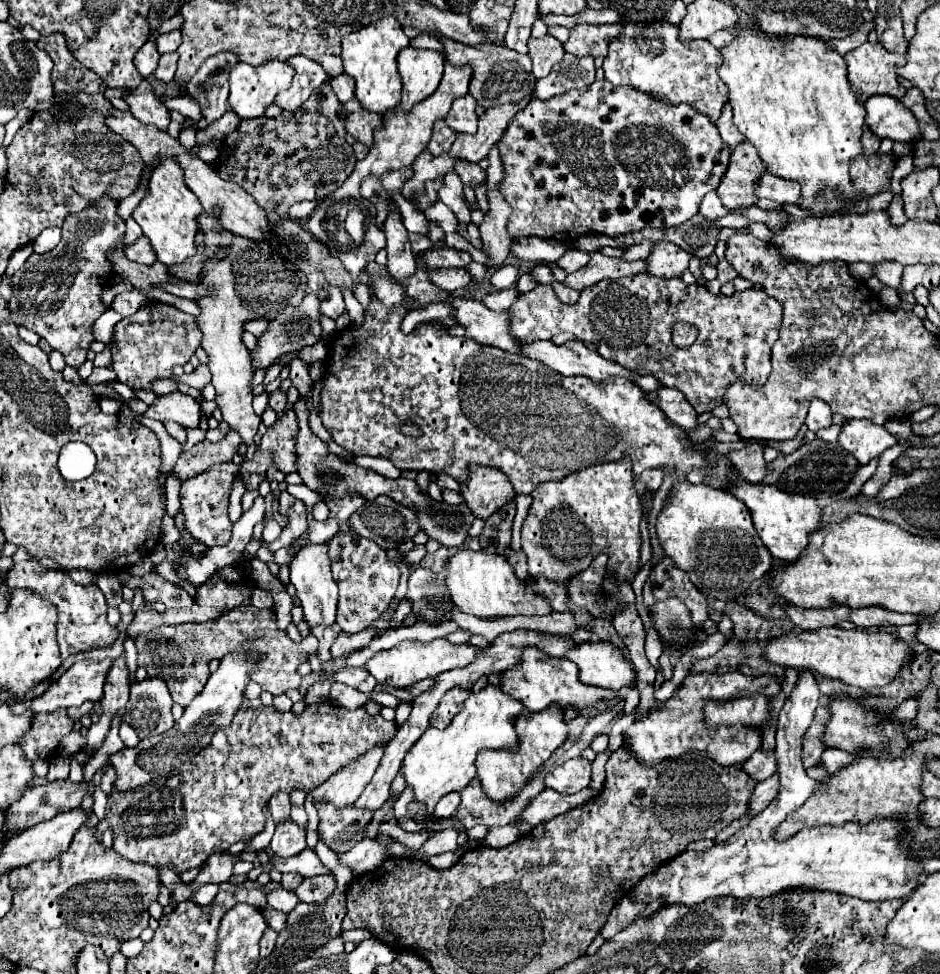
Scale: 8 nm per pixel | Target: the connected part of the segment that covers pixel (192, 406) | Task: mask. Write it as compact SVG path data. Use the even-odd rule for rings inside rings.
M171 392L165 396L159 396L145 412L147 418L165 422L173 420L181 424L183 428L199 428L201 420L201 408L195 402L195 398L181 394L181 392Z

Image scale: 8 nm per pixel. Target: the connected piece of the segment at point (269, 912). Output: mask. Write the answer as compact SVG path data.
M267 906L263 910L264 918L269 926L279 933L285 926L287 926L287 914Z

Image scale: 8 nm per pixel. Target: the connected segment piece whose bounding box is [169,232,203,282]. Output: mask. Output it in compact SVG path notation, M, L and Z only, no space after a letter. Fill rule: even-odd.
M199 232L199 234L197 234L197 254L195 254L191 260L179 264L179 266L171 266L169 272L171 272L171 276L175 276L175 278L179 278L179 280L189 280L189 282L193 282L193 280L199 278L201 268L203 268L203 236L201 236L201 232Z

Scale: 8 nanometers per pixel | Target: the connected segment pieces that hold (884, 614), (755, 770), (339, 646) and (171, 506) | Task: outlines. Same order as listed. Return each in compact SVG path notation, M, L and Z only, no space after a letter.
M859 608L851 610L849 620L859 628L869 626L901 626L901 624L917 624L915 614L899 614L885 608Z
M757 750L751 760L743 762L743 768L747 768L747 772L751 772L751 776L755 776L759 782L773 776L777 772L775 750Z
M367 628L367 630L359 632L359 634L345 634L345 632L341 632L341 634L335 638L333 646L331 646L331 658L349 656L351 652L361 650L363 646L367 646L367 644L371 642L373 634L375 634L375 628Z
M169 472L169 478L167 478L167 510L171 516L175 514L175 510L179 510L179 488L181 488L181 484Z

